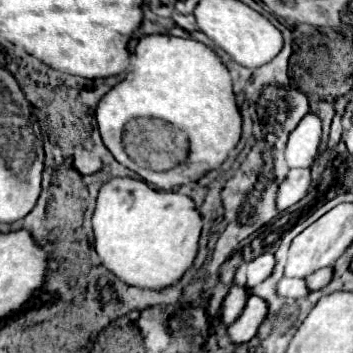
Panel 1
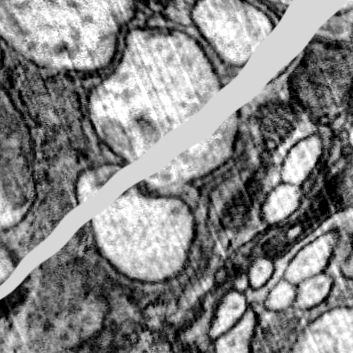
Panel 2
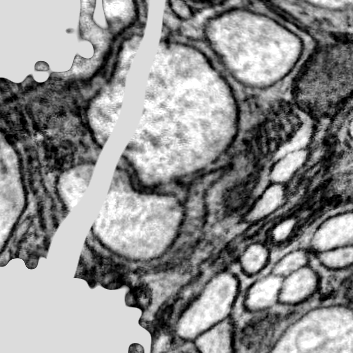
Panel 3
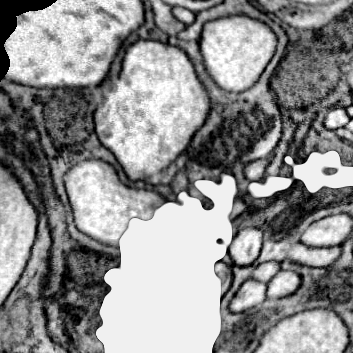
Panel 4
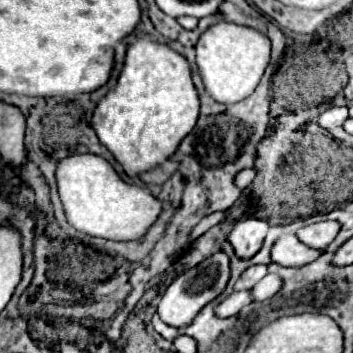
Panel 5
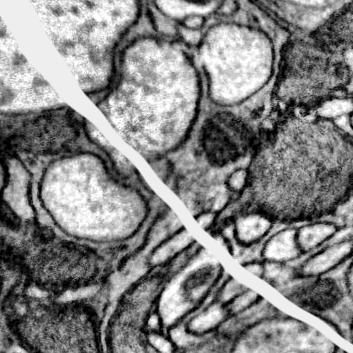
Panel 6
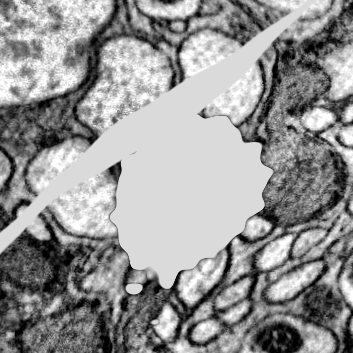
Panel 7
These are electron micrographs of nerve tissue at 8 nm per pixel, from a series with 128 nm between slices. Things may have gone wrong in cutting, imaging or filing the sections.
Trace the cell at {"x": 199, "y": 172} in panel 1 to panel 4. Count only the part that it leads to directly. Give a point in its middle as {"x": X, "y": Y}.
{"x": 147, "y": 120}

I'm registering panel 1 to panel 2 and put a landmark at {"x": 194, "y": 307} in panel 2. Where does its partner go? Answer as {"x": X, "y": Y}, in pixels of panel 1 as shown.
{"x": 185, "y": 296}

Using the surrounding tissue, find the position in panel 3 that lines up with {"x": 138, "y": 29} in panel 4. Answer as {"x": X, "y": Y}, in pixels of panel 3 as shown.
{"x": 130, "y": 26}

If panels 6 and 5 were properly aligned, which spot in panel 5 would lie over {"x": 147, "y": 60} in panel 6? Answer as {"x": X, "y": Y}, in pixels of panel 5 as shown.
{"x": 142, "y": 65}

